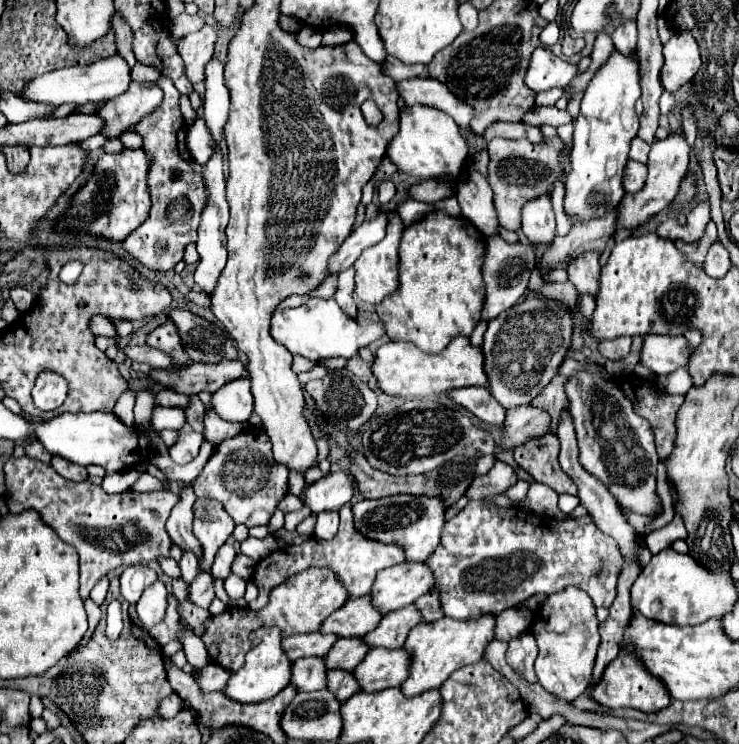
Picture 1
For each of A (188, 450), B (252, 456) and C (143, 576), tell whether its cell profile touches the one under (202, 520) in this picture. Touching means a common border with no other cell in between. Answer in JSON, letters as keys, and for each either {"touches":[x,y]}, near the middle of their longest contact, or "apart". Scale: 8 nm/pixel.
{"A":"apart","B":{"touches":[221,505]},"C":"apart"}

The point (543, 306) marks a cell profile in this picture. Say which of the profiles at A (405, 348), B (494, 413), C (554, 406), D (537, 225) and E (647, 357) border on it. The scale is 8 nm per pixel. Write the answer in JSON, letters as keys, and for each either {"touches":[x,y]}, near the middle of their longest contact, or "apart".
{"A":{"touches":[484,366]},"B":{"touches":[496,399]},"C":{"touches":[542,389]},"D":"apart","E":"apart"}

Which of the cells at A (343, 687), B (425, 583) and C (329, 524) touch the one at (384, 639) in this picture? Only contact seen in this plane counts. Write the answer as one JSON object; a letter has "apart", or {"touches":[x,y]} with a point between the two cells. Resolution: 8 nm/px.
{"A":"apart","B":{"touches":[399,607]},"C":"apart"}

